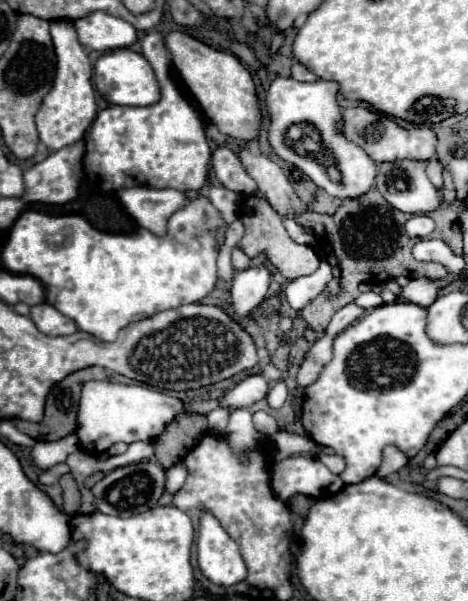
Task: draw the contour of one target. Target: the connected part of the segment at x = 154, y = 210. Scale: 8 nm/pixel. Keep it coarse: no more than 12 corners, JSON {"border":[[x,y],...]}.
{"border":[[180,190],[118,192],[128,214],[156,236],[188,204]]}

